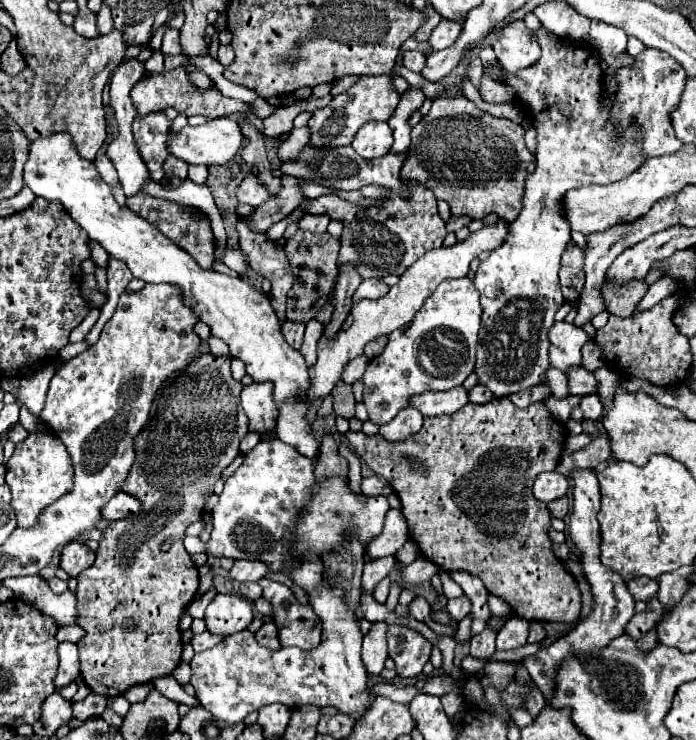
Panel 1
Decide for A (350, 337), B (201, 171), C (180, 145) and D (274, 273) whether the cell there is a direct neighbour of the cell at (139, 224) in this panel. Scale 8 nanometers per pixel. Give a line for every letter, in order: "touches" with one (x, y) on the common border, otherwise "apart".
A: touches (309, 386)
B: apart
C: apart
D: touches (274, 310)

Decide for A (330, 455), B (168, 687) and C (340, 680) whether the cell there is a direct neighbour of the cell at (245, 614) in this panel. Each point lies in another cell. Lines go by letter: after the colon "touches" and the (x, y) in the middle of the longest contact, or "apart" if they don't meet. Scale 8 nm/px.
A: apart
B: apart
C: touches (235, 633)

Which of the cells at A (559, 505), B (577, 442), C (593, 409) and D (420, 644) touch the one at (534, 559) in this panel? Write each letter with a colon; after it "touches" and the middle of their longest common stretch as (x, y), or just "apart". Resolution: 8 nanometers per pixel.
A: touches (548, 510)
B: touches (564, 447)
C: apart
D: apart

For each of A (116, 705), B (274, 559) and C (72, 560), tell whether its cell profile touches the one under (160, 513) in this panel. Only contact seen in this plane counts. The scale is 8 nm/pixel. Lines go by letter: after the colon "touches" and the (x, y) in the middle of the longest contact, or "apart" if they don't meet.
A: touches (116, 696)
B: touches (184, 546)
C: touches (89, 567)

